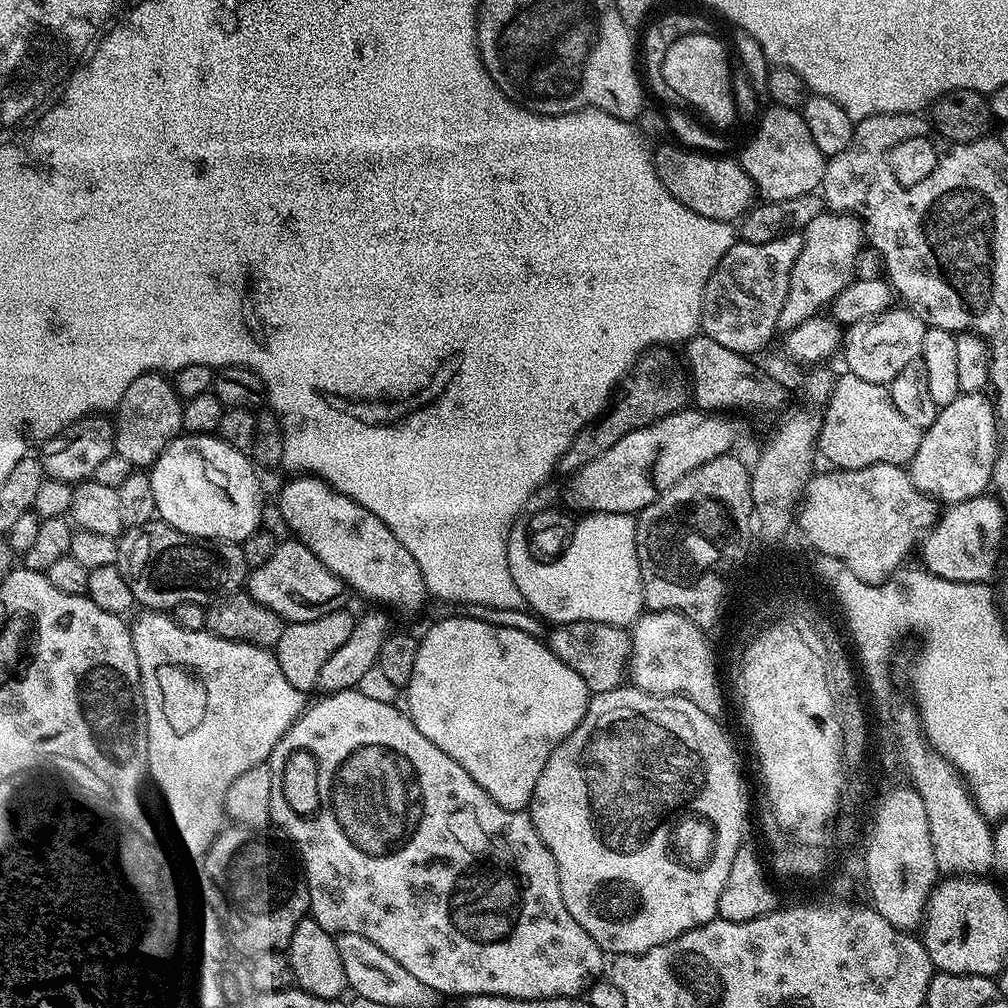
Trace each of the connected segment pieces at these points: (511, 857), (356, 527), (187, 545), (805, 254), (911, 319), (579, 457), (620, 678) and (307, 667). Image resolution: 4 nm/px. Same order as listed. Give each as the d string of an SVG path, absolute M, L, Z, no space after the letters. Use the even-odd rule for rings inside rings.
M357 690L324 694L317 704L309 703L300 717L296 719L288 732L274 746L267 758L270 772L276 772L276 764L292 764L296 772L320 772L316 776L316 784L308 788L312 792L312 800L320 800L320 804L332 804L324 816L316 816L316 820L296 820L296 812L280 800L280 784L276 784L276 796L270 796L272 803L273 825L277 824L290 839L296 843L300 851L299 863L302 865L304 881L308 884L308 907L311 919L322 926L322 930L333 934L362 934L362 938L370 938L378 950L386 950L398 966L414 974L418 982L426 982L438 994L453 992L457 998L477 996L478 994L494 994L510 998L554 998L555 996L578 996L587 989L593 980L605 971L606 953L604 949L570 918L570 910L566 910L566 902L562 902L560 879L554 858L550 850L542 842L538 830L532 825L532 817L527 811L515 812L506 810L462 770L454 758L450 758L426 734L414 726L407 711L397 709L397 705L376 702Z
M312 476L292 478L292 481L289 479L278 495L278 516L288 523L292 531L289 533L295 539L305 544L351 591L353 588L358 595L373 600L376 603L373 605L385 609L397 608L400 612L416 612L423 606L424 599L429 599L430 593L418 562L414 562L414 554L410 554L410 550L406 550L406 546L394 538L382 518L370 514L366 506L336 491L331 484Z
M159 518L146 522L140 528L127 529L119 537L118 543L120 549L115 565L120 569L122 578L126 578L126 586L130 586L130 594L134 594L137 605L144 610L171 610L182 602L194 602L205 606L214 604L241 591L250 571L239 543L201 540L199 536L186 534Z
M825 210L802 233L804 245L794 262L790 286L782 314L778 314L778 329L787 334L821 310L827 309L836 296L857 279L856 263L860 251L866 248L866 229L855 215Z
M893 306L888 311L873 316L871 320L859 320L847 329L842 345L844 364L849 373L865 382L891 385L902 369L910 362L920 359L922 342L926 338L929 325L923 318L907 306Z
M653 346L628 369L621 379L606 411L591 425L582 429L560 459L559 471L565 474L577 472L586 462L594 462L598 454L610 450L618 438L630 434L635 428L647 428L663 416L683 412L690 404L690 376L683 359L675 356L668 346Z
M593 620L556 624L547 633L546 643L558 659L566 662L566 666L570 666L574 674L584 679L589 693L614 690L625 683L626 669L632 653L632 637L623 627Z
M341 610L322 614L322 618L314 618L310 622L285 623L274 655L282 674L286 674L286 682L290 682L290 686L302 693L311 693L311 688L321 683L322 666L326 666L326 662L330 662L330 658L334 658L334 654L338 654L342 646L346 646L350 634L354 634L356 622L355 615L351 616L348 610Z

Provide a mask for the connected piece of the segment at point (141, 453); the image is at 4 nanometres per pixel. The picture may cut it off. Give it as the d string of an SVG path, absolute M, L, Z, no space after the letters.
M147 372L122 394L120 404L114 410L114 452L126 458L133 466L151 466L164 452L165 446L181 435L184 423L182 410L184 405L179 395L172 388L171 379L159 372Z

